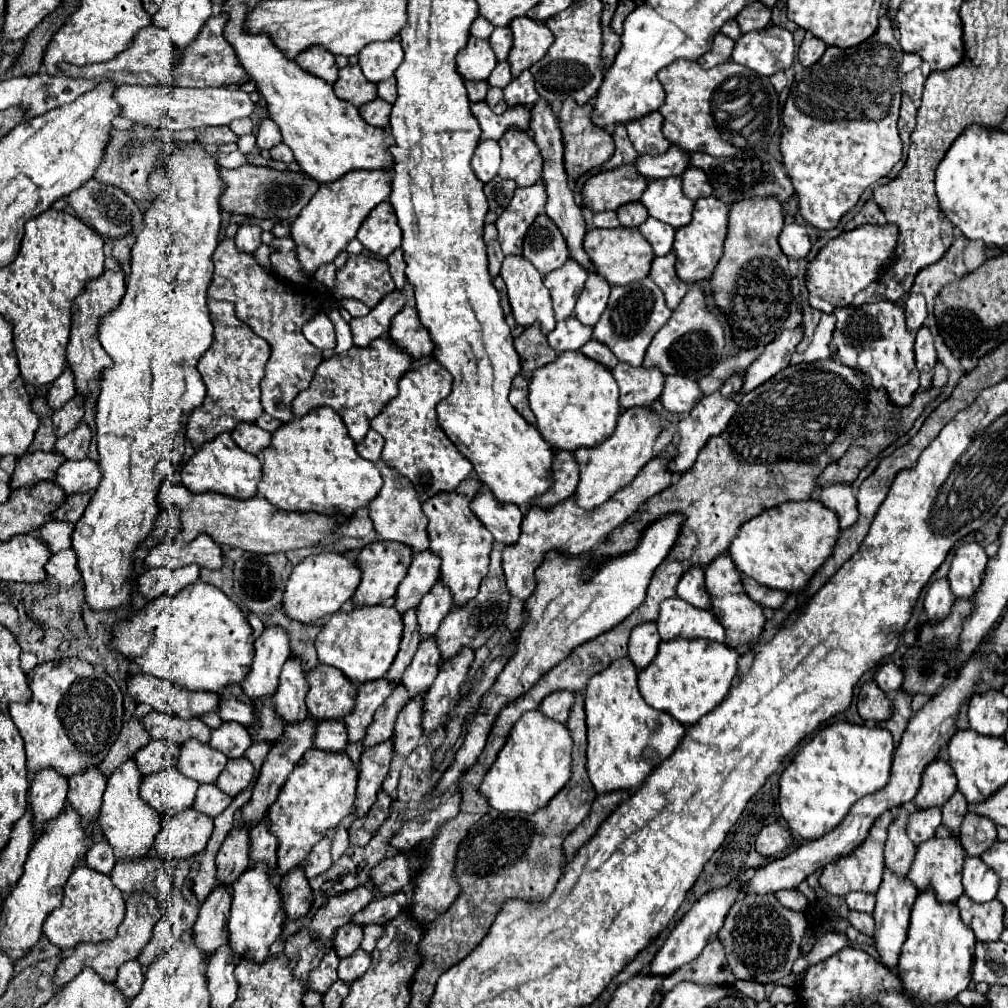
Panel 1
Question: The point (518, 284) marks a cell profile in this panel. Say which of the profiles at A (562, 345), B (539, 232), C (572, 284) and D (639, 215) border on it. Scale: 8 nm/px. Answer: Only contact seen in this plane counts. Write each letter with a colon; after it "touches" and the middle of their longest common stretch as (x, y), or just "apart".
A: touches (552, 329)
B: touches (533, 265)
C: touches (551, 299)
D: apart

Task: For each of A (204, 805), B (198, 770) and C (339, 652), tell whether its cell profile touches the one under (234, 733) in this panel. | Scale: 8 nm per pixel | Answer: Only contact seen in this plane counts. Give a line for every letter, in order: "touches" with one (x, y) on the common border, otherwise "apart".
A: apart
B: touches (218, 750)
C: apart

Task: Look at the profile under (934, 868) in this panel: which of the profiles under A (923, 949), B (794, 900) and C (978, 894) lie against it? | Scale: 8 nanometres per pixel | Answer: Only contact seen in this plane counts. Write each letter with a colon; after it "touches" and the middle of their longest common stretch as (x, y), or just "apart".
A: touches (936, 896)
B: apart
C: touches (961, 875)

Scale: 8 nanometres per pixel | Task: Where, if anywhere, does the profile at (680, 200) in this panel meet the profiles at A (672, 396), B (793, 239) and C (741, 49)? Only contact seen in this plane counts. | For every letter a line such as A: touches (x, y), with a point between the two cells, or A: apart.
A: apart
B: apart
C: apart

